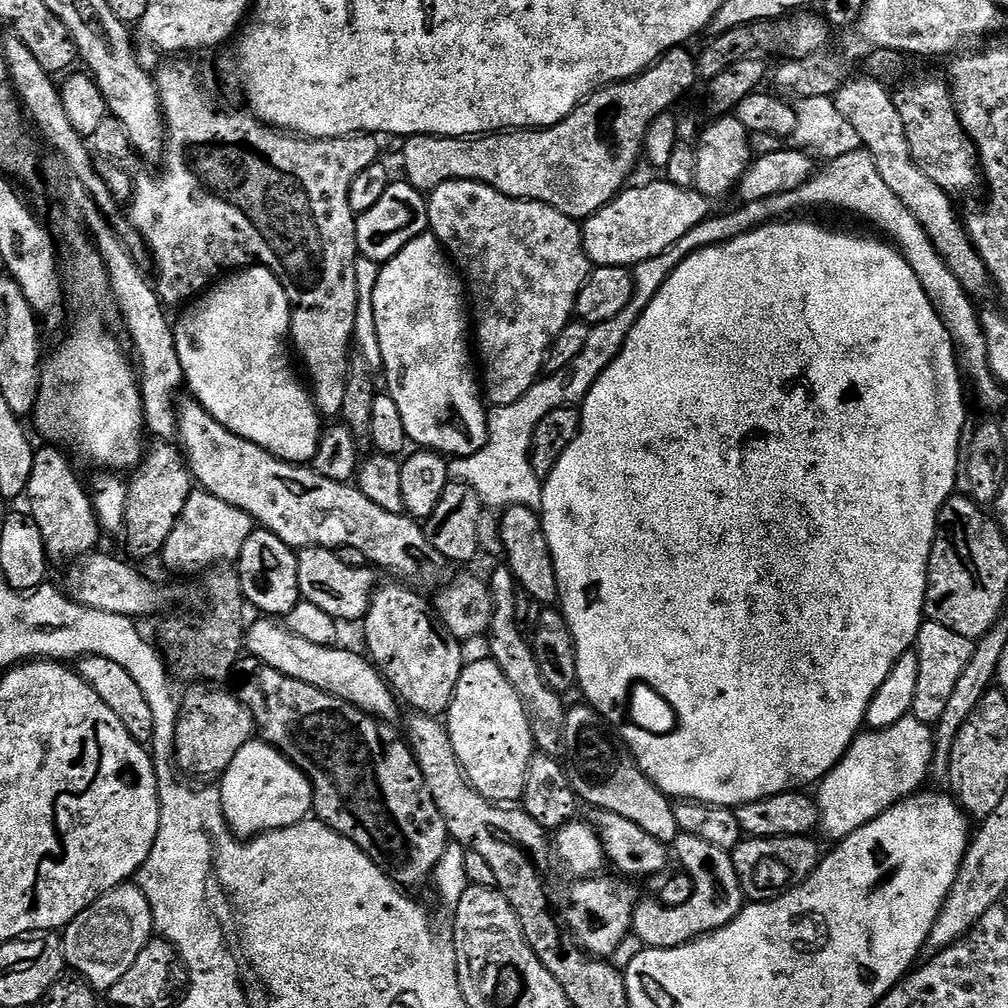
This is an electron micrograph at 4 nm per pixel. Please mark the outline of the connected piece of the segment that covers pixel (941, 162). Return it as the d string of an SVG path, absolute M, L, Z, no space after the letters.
M920 76L917 80L904 80L892 92L892 101L896 103L896 109L902 118L902 126L906 126L906 142L910 146L912 161L934 182L943 192L957 194L956 192L968 192L982 180L980 156L972 145L960 124L956 113L956 107L952 104L952 93L949 85L943 79L935 80L932 76Z

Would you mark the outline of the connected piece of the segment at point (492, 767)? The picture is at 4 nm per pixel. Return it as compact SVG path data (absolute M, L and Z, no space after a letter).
M491 658L476 660L473 664L465 663L460 670L460 677L446 713L446 727L450 738L450 747L454 750L456 761L464 779L482 798L501 806L511 805L524 795L524 775L530 758L534 754L532 731L526 718L526 710L506 674Z

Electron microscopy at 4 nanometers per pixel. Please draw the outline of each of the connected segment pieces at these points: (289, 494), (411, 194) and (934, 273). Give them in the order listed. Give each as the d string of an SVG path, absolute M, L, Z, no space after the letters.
M191 398L179 401L176 434L188 471L203 491L250 514L252 521L263 531L273 532L293 550L313 546L333 550L362 550L369 565L393 572L396 575L393 577L400 582L424 580L431 574L433 557L430 555L423 527L407 514L387 512L382 510L382 506L374 506L374 502L370 502L370 498L366 498L366 494L359 492L351 483L330 482L330 478L322 478L322 474L315 472L311 466L288 464L276 456L271 456L266 450L262 450L262 446L254 446L254 442L246 442L246 438L238 438L238 434L226 430L222 422L215 420L197 400Z
M389 182L386 194L370 210L359 213L356 218L356 251L365 260L383 262L394 258L402 246L406 246L428 227L428 201L425 193L407 182Z
M863 148L842 154L840 158L832 159L823 163L811 178L798 186L793 191L784 191L780 195L771 195L769 198L758 198L753 202L740 202L737 207L724 213L714 214L693 230L687 231L677 242L672 243L660 255L643 260L633 269L633 281L644 284L648 281L648 290L656 291L660 288L669 273L673 271L690 253L700 248L708 248L710 245L724 244L726 241L740 237L743 233L763 224L779 221L792 211L806 206L836 206L850 212L854 212L870 223L891 234L891 241L904 257L905 262L914 270L915 277L925 290L931 304L943 320L947 332L951 334L952 342L957 347L965 371L974 378L978 386L979 402L986 408L999 411L1003 405L1003 387L993 378L987 359L984 330L980 324L979 311L976 312L973 304L969 301L968 293L958 282L953 272L945 264L945 260L938 254L937 248L926 234L925 228L915 218L914 214L879 174L873 156Z

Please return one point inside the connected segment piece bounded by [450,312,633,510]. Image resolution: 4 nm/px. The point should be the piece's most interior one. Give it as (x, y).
(500, 474)

